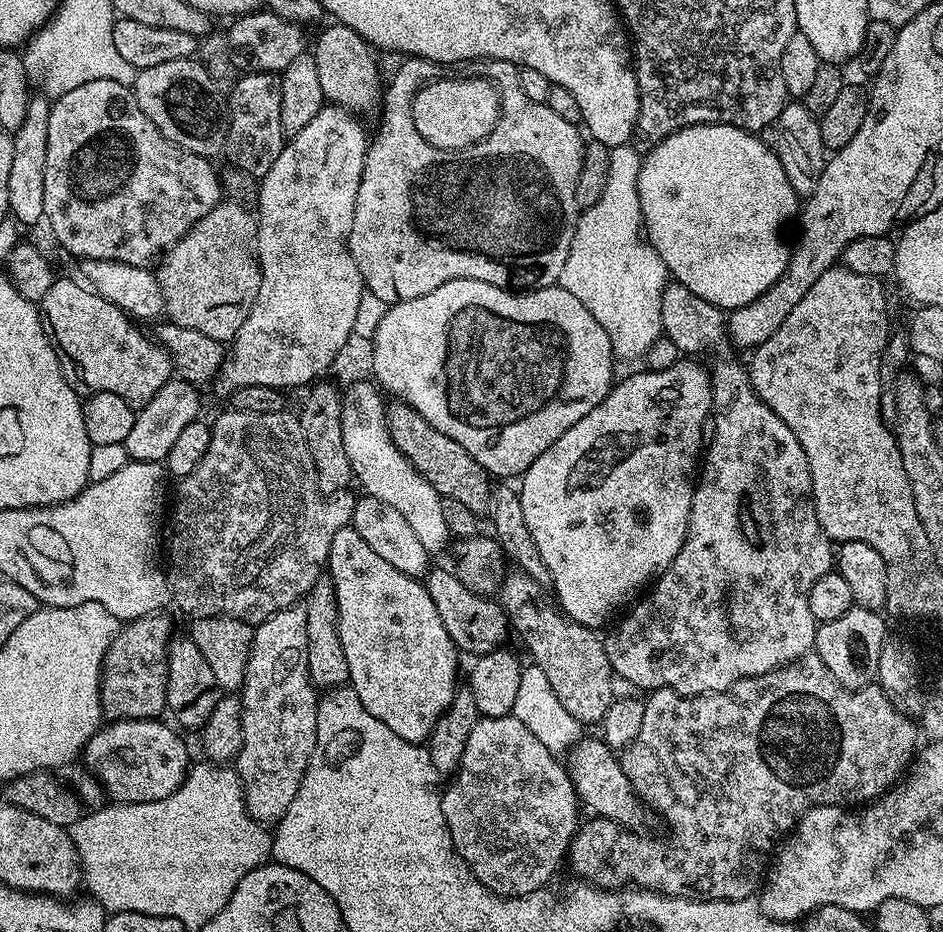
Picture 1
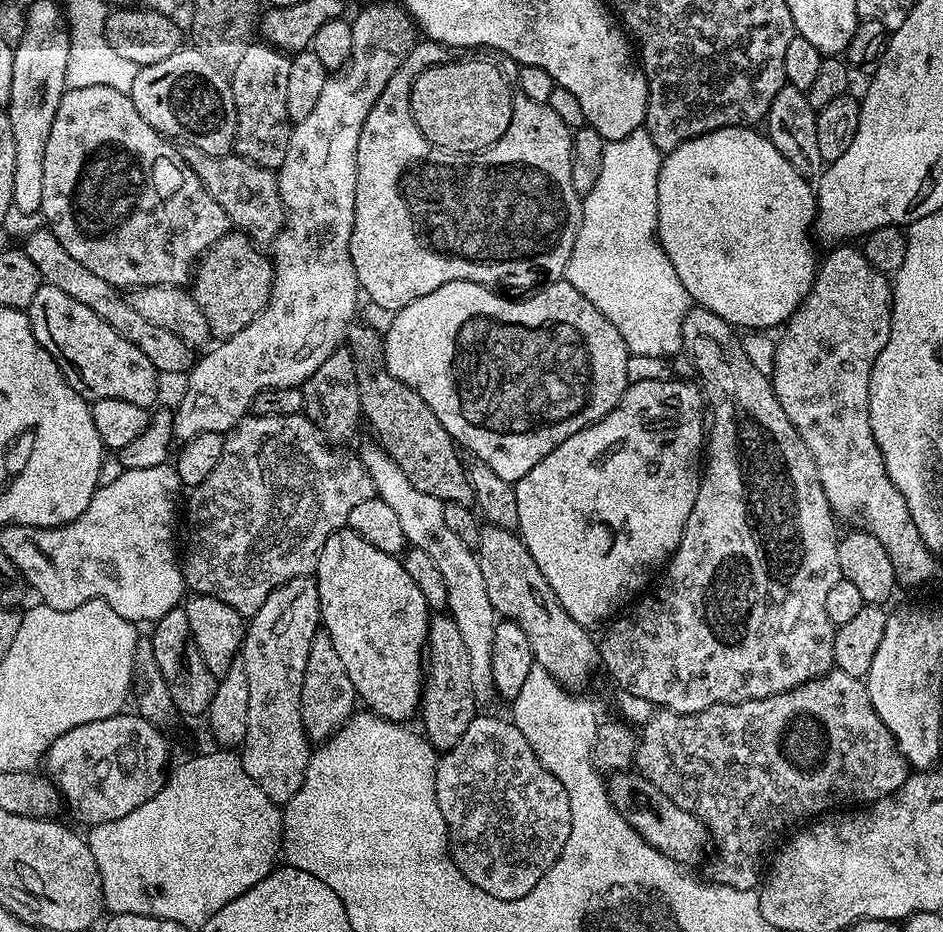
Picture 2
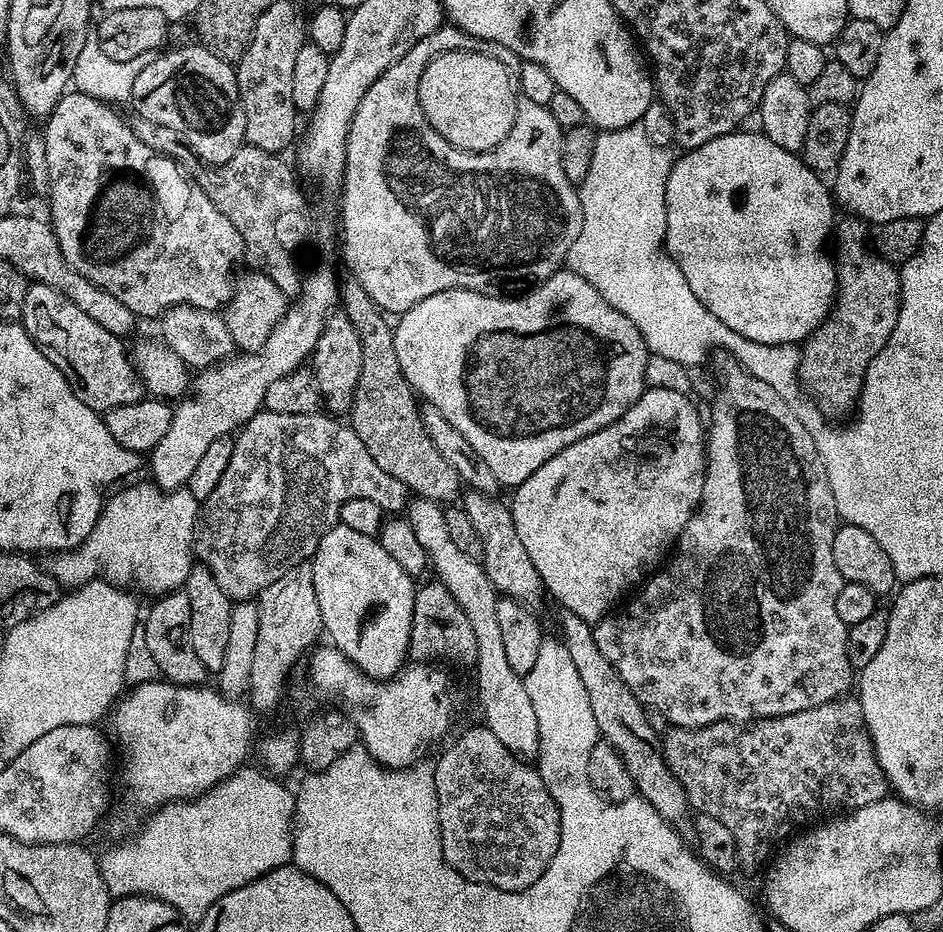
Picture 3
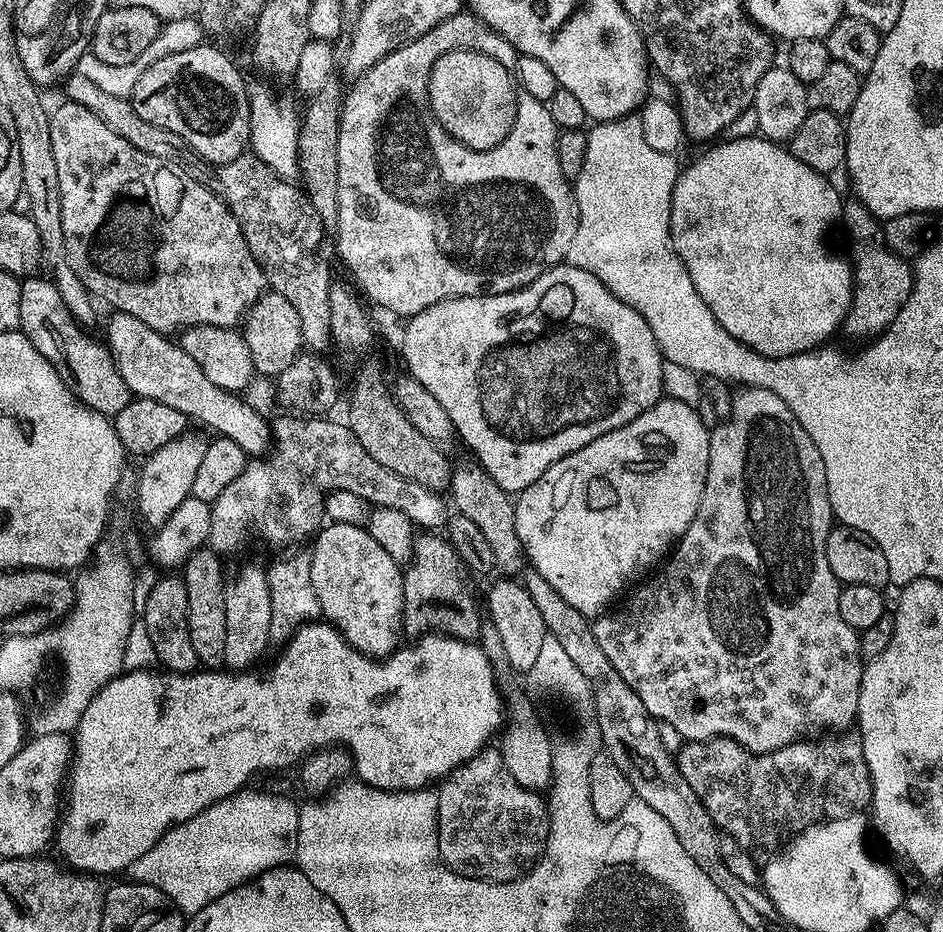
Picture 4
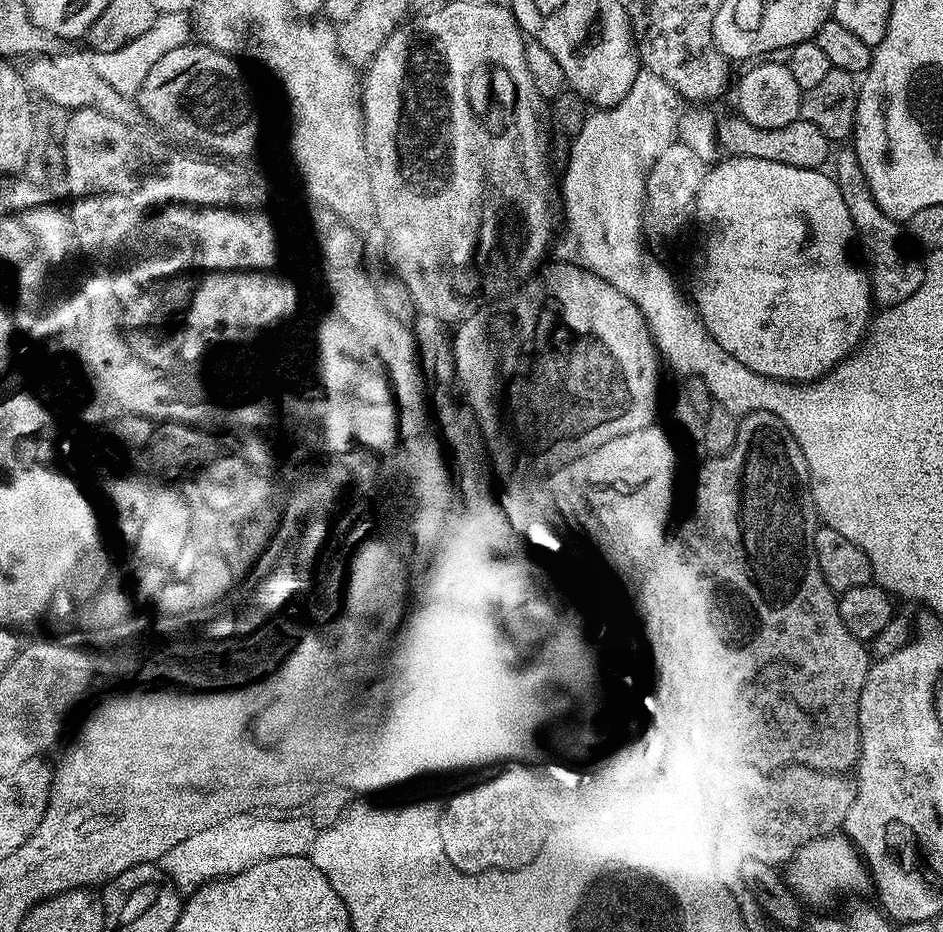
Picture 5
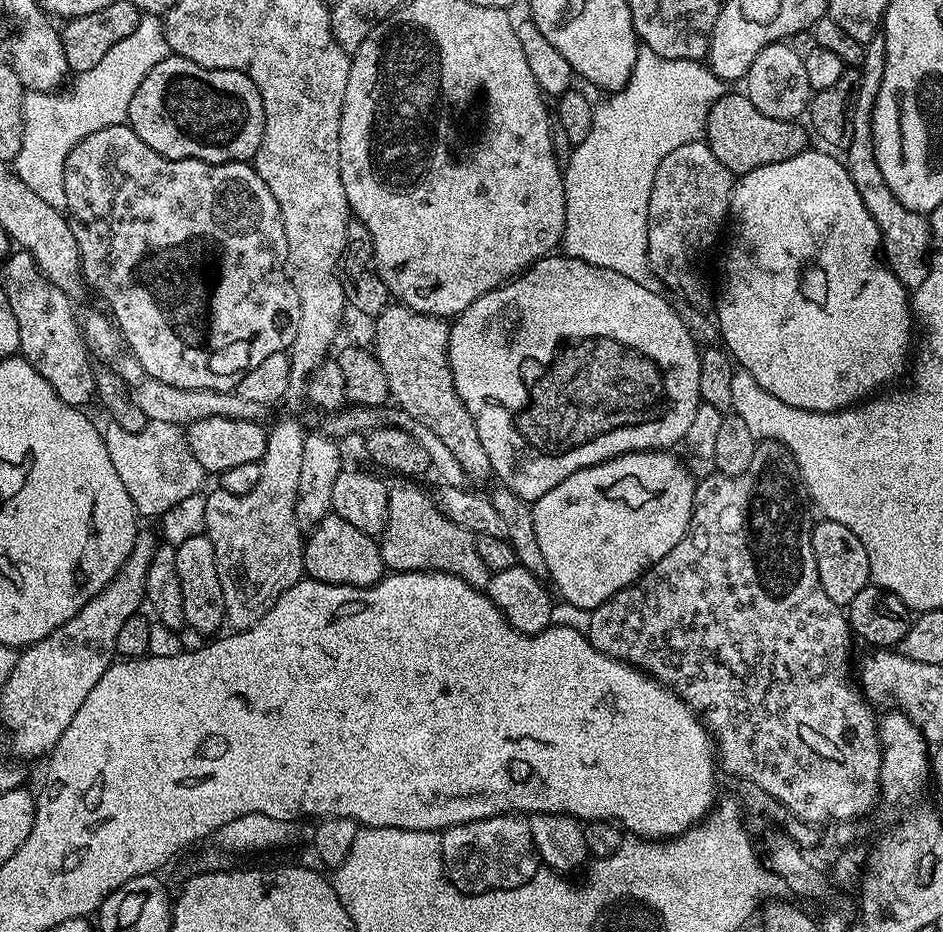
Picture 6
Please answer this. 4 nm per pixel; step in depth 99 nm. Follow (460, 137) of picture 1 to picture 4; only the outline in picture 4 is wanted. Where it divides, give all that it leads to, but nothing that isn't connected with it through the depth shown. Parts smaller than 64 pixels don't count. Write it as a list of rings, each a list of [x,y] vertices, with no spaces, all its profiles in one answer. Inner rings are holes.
[[[456,49],[436,57],[428,83],[428,104],[452,137],[481,152],[508,137],[517,116],[517,91],[511,71],[497,59],[478,51]]]

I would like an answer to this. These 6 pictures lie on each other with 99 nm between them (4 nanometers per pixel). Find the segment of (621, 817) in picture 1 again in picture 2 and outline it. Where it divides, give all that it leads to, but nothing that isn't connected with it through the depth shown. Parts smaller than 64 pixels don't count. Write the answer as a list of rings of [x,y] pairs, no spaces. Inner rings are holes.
[[[625,770],[617,772],[607,781],[608,797],[612,799],[612,804],[634,826],[634,830],[646,842],[662,854],[666,854],[671,860],[678,861],[685,866],[700,864],[704,860],[704,851],[709,851],[710,837],[708,828],[690,810],[682,810],[678,802],[666,798],[654,782],[650,782],[641,776],[639,771]]]

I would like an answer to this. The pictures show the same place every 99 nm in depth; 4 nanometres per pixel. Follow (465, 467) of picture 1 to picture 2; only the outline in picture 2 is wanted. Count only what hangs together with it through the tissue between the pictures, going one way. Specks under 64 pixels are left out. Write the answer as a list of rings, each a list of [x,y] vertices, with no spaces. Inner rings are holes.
[[[353,322],[348,328],[346,344],[352,353],[356,367],[360,415],[366,428],[368,424],[369,430],[376,435],[373,436],[375,443],[384,448],[386,454],[390,454],[390,458],[394,458],[394,462],[398,462],[398,466],[402,466],[402,474],[406,474],[406,478],[410,478],[411,484],[417,490],[422,490],[422,494],[430,494],[434,498],[443,500],[445,504],[474,505],[474,490],[470,490],[470,482],[466,482],[461,449],[456,441],[450,438],[450,434],[446,434],[446,430],[442,426],[442,422],[438,422],[434,410],[430,410],[430,406],[426,406],[426,402],[422,402],[419,394],[410,390],[410,386],[398,382],[398,378],[394,378],[394,374],[388,372],[384,357],[383,335],[368,324]]]

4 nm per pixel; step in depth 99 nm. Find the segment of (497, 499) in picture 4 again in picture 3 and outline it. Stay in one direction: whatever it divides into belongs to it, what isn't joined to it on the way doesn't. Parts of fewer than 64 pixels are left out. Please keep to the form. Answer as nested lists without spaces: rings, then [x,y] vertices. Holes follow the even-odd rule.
[[[473,490],[465,491],[462,496],[462,507],[474,525],[474,530],[478,530],[478,538],[482,538],[484,573],[501,597],[536,606],[540,599],[545,599],[544,583],[538,570],[534,570],[534,562],[530,562],[530,554],[526,554],[526,546],[522,546],[518,538],[518,530],[514,530],[511,507],[496,498],[487,492]]]

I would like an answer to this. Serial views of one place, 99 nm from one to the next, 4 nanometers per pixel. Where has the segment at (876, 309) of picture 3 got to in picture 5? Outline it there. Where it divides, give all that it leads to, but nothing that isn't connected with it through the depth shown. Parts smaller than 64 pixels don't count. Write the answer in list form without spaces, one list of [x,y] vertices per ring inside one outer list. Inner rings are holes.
[[[837,151],[834,156],[834,164],[836,160],[836,169],[834,175],[836,183],[840,185],[842,196],[846,198],[846,202],[850,206],[852,214],[852,227],[855,235],[864,243],[864,248],[868,251],[868,260],[872,263],[870,267],[870,275],[872,277],[872,293],[877,305],[891,306],[898,302],[906,302],[906,298],[910,298],[910,294],[914,294],[914,290],[918,290],[918,286],[922,286],[924,281],[925,261],[919,260],[916,256],[911,256],[910,253],[904,252],[904,248],[900,245],[900,228],[901,225],[897,221],[892,220],[882,210],[882,206],[878,206],[878,202],[872,193],[872,186],[868,183],[868,178],[864,173],[863,166],[860,164],[860,159],[855,151],[849,152]]]

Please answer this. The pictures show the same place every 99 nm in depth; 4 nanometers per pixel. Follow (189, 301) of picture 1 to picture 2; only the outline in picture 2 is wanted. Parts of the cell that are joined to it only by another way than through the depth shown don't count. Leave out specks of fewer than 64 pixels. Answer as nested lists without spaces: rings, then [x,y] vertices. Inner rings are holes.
[[[230,230],[200,257],[190,281],[194,302],[206,314],[213,337],[238,334],[266,306],[272,294],[272,261],[246,233]]]

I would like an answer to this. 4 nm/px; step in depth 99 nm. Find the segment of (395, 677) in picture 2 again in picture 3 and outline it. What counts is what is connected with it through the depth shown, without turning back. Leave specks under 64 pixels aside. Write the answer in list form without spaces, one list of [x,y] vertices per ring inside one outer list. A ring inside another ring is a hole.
[[[339,522],[324,535],[322,542],[318,542],[318,550],[313,554],[310,563],[314,574],[314,595],[318,597],[318,610],[322,614],[324,623],[323,631],[332,639],[329,640],[331,647],[336,648],[349,662],[358,666],[358,670],[362,670],[370,678],[391,680],[401,668],[405,667],[406,661],[409,659],[408,647],[410,646],[410,630],[414,622],[414,598],[417,590],[413,577],[409,576],[406,570],[402,570],[402,566],[398,566],[398,562],[394,562],[394,558],[390,558],[390,554],[386,554],[386,550],[382,550],[377,537],[358,534],[358,530],[350,530],[350,526]]]

